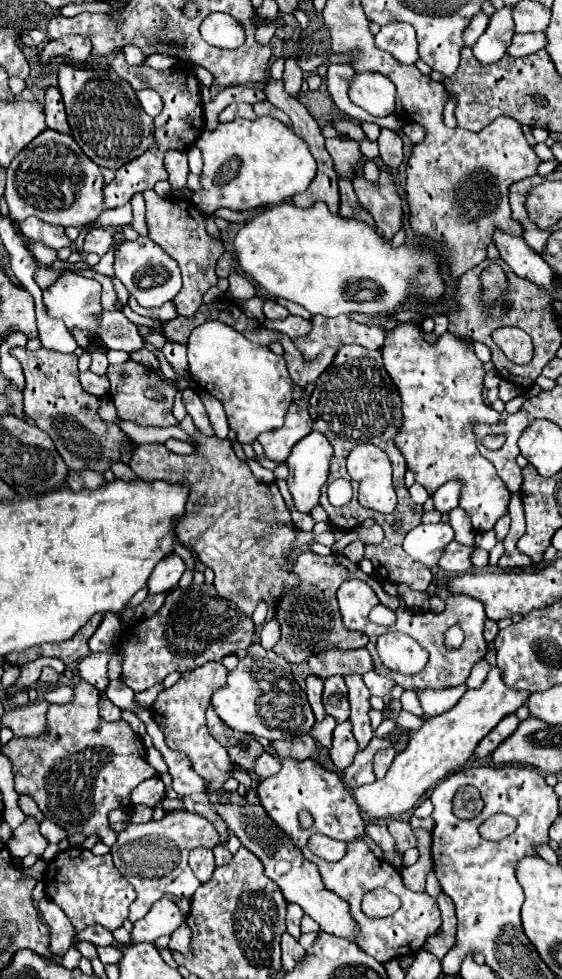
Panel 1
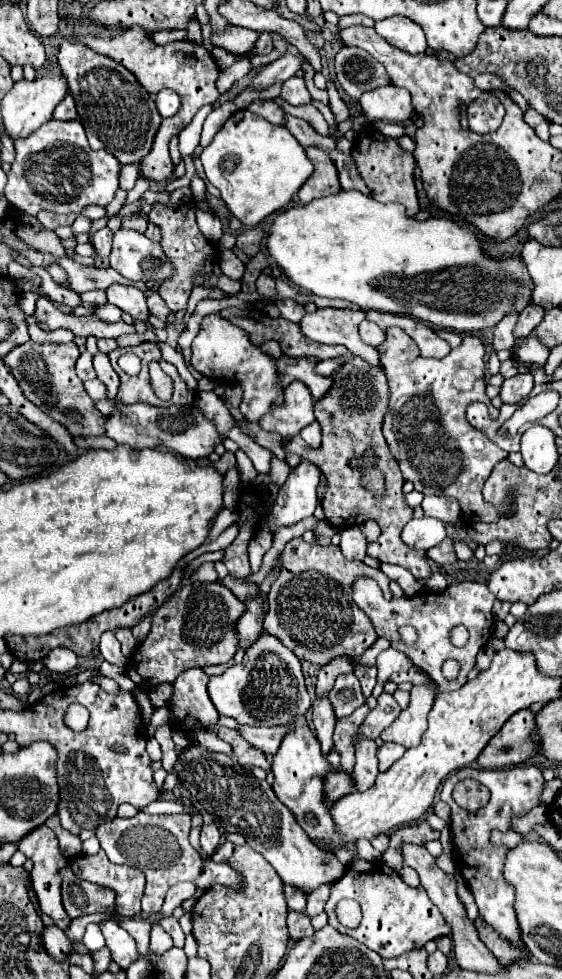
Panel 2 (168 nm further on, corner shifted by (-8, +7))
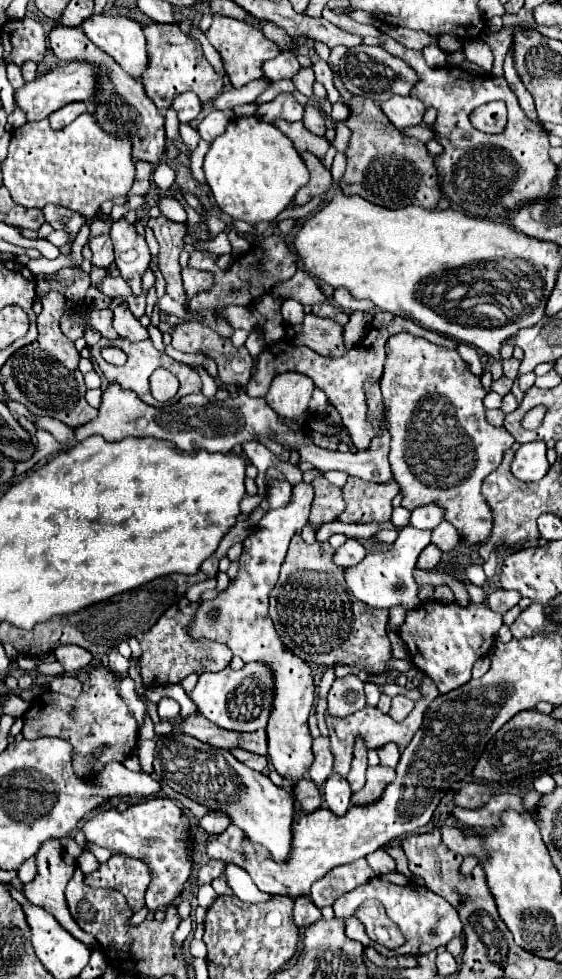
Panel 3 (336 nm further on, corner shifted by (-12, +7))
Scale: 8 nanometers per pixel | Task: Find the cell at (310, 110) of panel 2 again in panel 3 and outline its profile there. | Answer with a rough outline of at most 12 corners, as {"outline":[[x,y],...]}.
{"outline":[[312,104],[302,122],[316,136],[326,134],[326,116]]}

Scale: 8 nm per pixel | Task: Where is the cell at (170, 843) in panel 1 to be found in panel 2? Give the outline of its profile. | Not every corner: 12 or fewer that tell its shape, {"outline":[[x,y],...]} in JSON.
{"outline":[[138,812],[96,828],[110,862],[146,874],[142,912],[168,888],[236,890],[242,876],[190,846],[190,816]]}

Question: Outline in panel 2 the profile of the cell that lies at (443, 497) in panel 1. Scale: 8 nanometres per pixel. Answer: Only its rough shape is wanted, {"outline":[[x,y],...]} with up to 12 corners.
{"outline":[[426,496],[424,516],[460,522],[454,498]]}

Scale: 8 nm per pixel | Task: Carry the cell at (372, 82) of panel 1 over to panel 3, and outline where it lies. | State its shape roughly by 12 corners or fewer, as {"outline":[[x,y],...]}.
{"outline":[[392,96],[380,108],[396,128],[420,124],[424,104]]}

